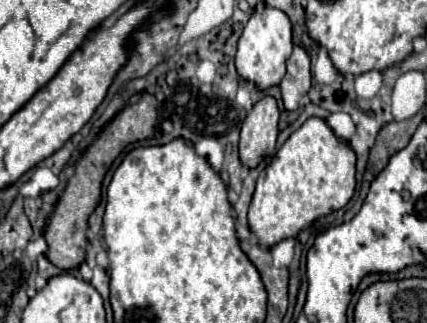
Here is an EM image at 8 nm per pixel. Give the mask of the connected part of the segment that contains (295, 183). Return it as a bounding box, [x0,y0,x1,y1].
[248,117,356,247]

